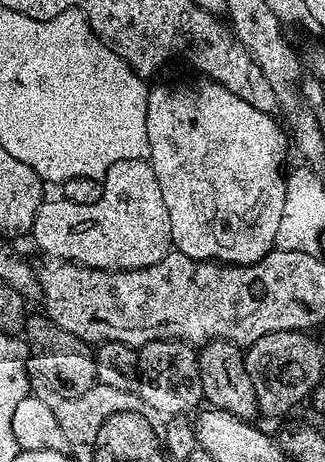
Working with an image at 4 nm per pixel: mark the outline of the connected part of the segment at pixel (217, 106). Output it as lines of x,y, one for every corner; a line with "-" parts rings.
197,78
194,84
177,84
172,88
169,84
152,85
147,98
147,142
149,143
149,165
155,170
155,178
159,178
159,190
163,190
163,203
167,206
167,218
171,218
172,247
178,252
187,254
192,260
212,260
223,264
258,264
262,258
275,247
275,234
279,231
279,221
283,218
283,202
285,201
285,177
281,172
281,163
285,160
285,144
287,148
287,132
279,123
276,115
255,110
251,102
243,102
231,90
222,84
216,84
208,78

